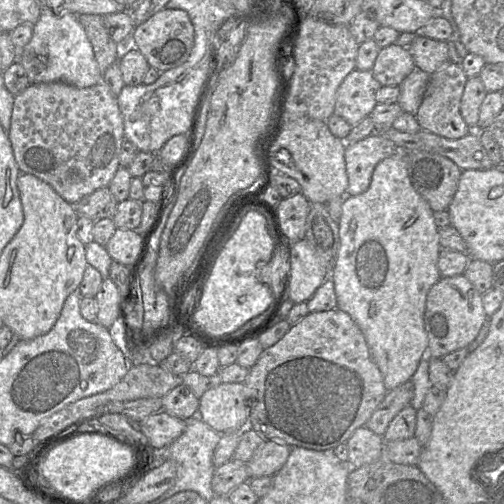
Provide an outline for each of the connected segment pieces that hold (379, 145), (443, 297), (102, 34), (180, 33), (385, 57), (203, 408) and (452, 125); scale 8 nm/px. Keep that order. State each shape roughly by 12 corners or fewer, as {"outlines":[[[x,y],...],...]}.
{"outlines":[[[379,132],[346,143],[346,195],[366,191],[375,166],[399,150]],[[463,274],[430,288],[429,358],[467,347],[488,322]],[[104,15],[78,20],[104,73],[118,61],[123,45],[115,43]],[[164,8],[135,27],[130,43],[162,73],[186,62],[194,27]],[[408,47],[380,49],[371,72],[399,86],[415,68]],[[244,383],[200,398],[198,417],[218,433],[249,424]],[[449,61],[430,75],[415,114],[448,139],[472,131],[460,111],[468,76]]]}

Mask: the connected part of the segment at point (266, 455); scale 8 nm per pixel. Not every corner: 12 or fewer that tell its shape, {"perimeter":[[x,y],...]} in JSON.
{"perimeter":[[268,440],[247,462],[250,478],[274,476],[291,447]]}

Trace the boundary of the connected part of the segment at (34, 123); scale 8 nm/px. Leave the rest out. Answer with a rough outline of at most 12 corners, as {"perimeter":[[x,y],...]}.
{"perimeter":[[104,82],[30,84],[7,136],[20,172],[72,205],[125,139]]}

